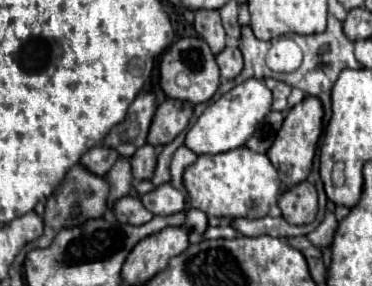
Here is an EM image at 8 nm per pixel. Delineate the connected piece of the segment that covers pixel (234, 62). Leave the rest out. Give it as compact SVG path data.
M225 47L215 59L221 69L221 77L225 79L235 79L243 69L243 57L237 47Z

